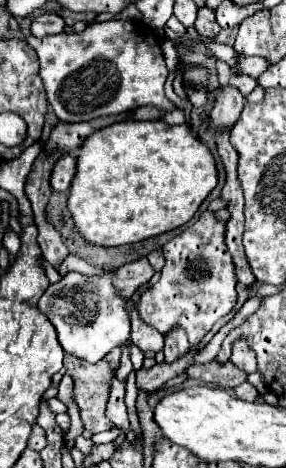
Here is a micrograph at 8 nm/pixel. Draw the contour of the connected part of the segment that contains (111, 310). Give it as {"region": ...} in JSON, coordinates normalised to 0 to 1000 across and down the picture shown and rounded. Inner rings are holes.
{"region":[[[245,581],[210,603],[175,607],[147,628],[133,654],[168,675],[203,709],[210,739],[224,752],[259,756],[315,778],[336,778],[392,744],[427,739],[455,722],[455,684],[434,658],[434,637],[406,628],[392,611],[399,585],[364,590],[287,590]]]}

